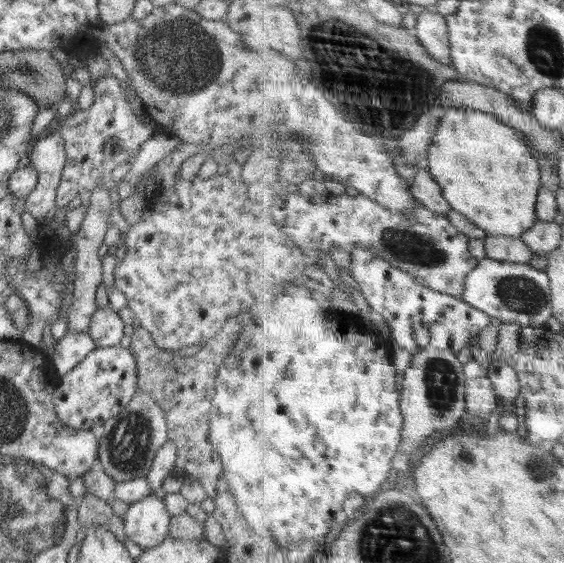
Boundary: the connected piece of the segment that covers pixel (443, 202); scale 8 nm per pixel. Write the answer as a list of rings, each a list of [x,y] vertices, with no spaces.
[[[419,170],[417,172],[412,191],[420,202],[443,216],[448,216],[454,209],[452,204],[445,198],[444,188],[437,182],[430,170]]]

